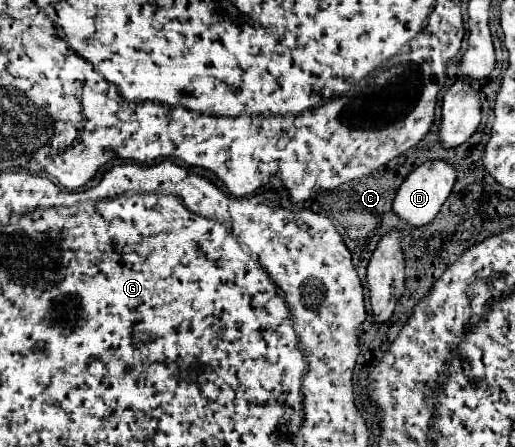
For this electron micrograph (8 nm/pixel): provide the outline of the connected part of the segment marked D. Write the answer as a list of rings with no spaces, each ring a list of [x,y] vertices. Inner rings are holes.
[[[441,160],[425,162],[419,168],[415,168],[399,186],[393,198],[393,212],[407,224],[407,228],[421,228],[439,214],[443,202],[451,194],[453,184],[455,184],[455,168],[451,164],[441,162]]]

